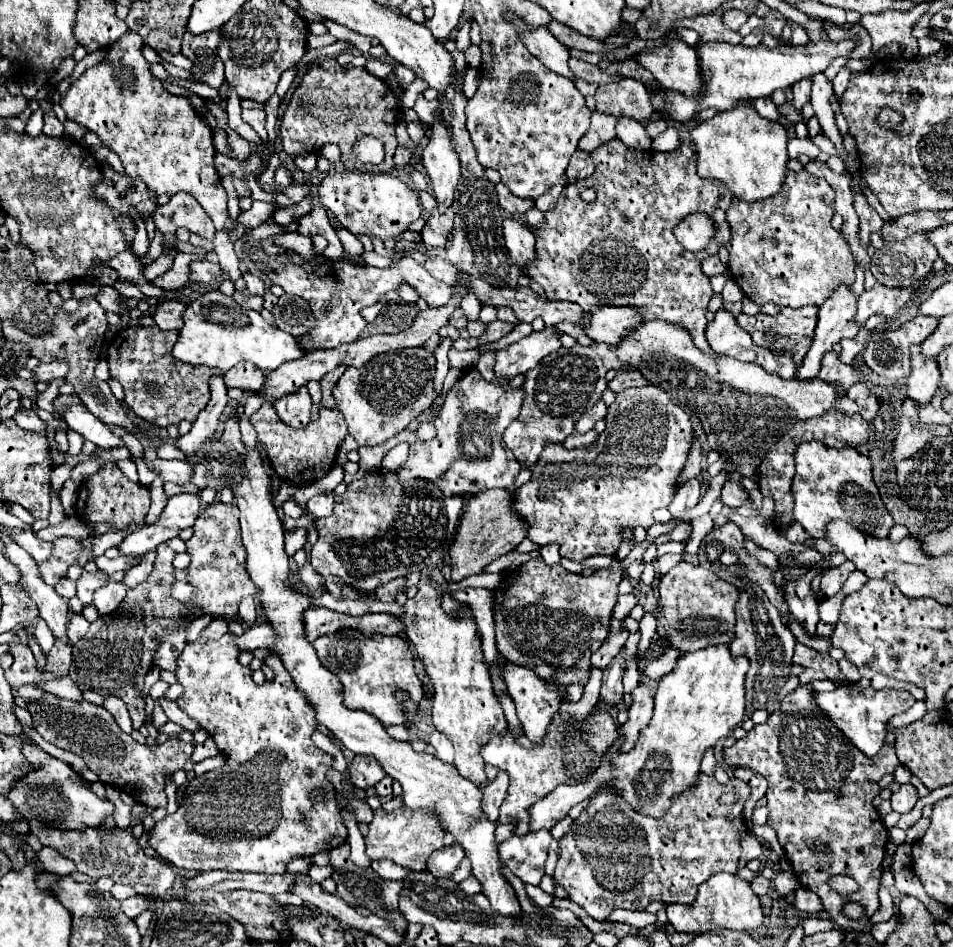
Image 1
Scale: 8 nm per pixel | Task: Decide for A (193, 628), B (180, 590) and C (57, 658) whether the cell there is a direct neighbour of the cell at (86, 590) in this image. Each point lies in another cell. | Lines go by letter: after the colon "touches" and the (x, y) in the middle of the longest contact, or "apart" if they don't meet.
A: apart
B: apart
C: apart

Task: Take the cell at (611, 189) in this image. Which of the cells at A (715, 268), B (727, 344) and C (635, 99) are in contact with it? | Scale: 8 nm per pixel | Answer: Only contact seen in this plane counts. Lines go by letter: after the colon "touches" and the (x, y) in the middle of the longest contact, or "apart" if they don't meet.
A: touches (701, 267)
B: touches (706, 338)
C: apart

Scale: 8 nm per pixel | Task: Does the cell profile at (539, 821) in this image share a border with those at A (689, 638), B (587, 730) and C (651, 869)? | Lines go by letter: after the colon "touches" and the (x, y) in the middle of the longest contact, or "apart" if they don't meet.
A: touches (704, 646)
B: touches (556, 788)
C: touches (639, 809)

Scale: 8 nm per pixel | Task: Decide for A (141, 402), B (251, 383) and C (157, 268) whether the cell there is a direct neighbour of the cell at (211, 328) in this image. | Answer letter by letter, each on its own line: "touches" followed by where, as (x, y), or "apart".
A: touches (189, 363)
B: touches (248, 363)
C: apart

